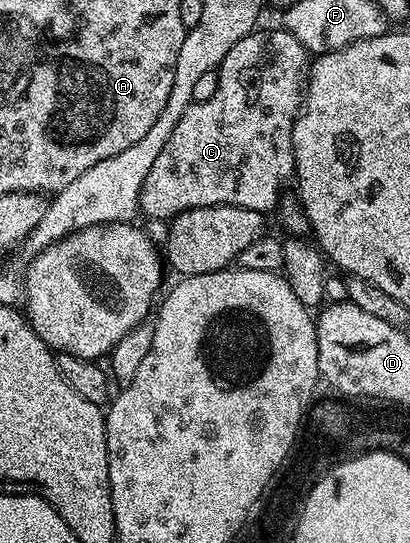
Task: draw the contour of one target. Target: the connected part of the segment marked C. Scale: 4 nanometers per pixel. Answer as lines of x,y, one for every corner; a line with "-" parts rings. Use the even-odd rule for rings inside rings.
257,28
238,40
218,67
218,88
214,96
188,106
182,112
182,120
178,120
178,128
170,132
170,140
158,152
158,160
154,160
142,184
139,213
148,218
171,220
182,212
203,206
241,206
261,212
268,212
271,206
273,209
282,197
280,182
287,178
289,181
296,169
292,123
302,109
302,75
309,62
309,51
283,28

